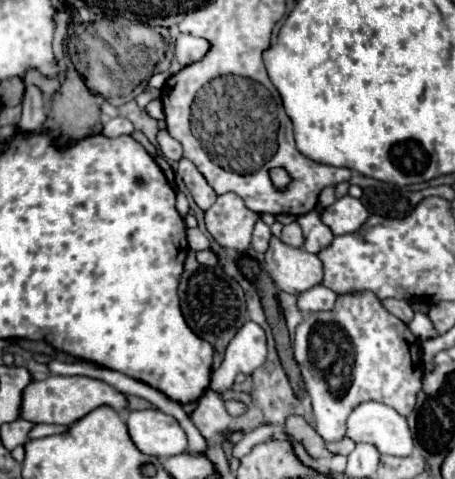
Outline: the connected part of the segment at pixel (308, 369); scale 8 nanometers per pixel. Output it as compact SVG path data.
M354 291L338 295L332 311L318 311L306 315L298 325L294 337L294 357L300 365L308 395L314 409L316 431L326 441L338 441L346 435L346 419L354 407L364 401L378 401L390 405L400 415L410 415L416 403L418 387L422 387L422 353L418 339L410 333L406 323L388 313L372 291Z

